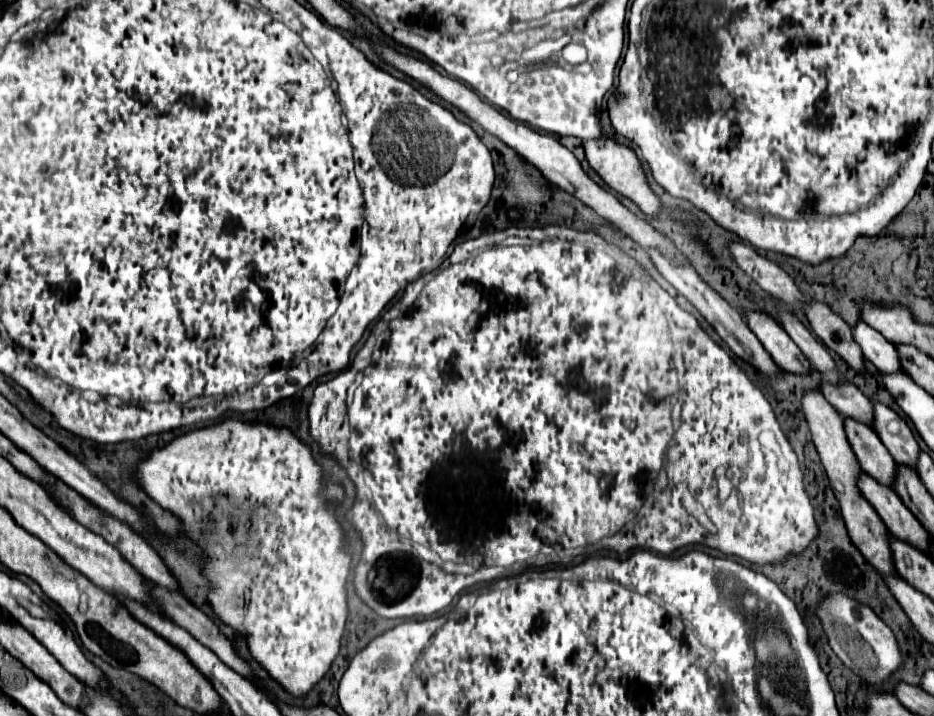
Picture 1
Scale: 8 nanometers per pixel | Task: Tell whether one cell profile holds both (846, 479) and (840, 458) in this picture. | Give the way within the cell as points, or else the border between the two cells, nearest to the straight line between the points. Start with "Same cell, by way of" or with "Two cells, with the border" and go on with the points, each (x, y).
Same cell, by way of (845, 469)

